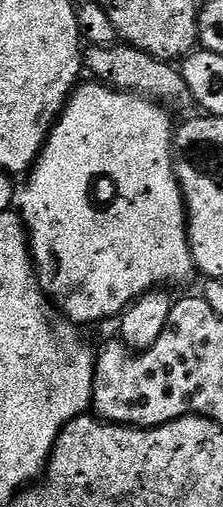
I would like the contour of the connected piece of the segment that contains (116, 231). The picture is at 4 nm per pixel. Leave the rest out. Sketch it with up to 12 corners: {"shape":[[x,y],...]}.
{"shape":[[75,87],[20,195],[75,325],[196,268],[163,104]]}

